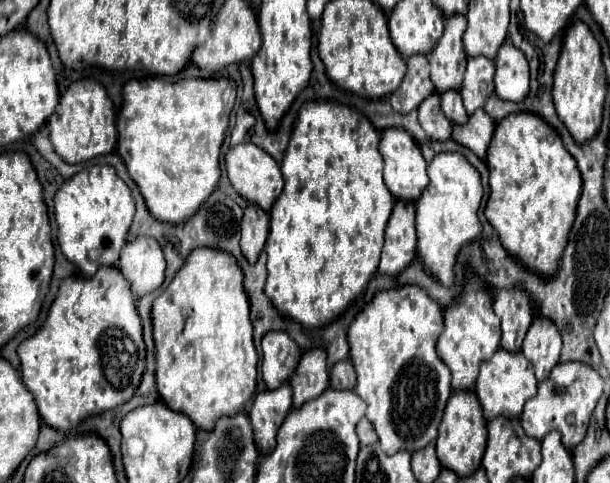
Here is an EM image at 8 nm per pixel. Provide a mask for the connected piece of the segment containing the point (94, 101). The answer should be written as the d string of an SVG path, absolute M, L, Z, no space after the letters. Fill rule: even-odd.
M91 78L79 80L65 90L55 114L47 122L47 128L55 152L69 164L79 164L93 156L109 154L117 144L117 116L113 102L109 100L105 88Z

